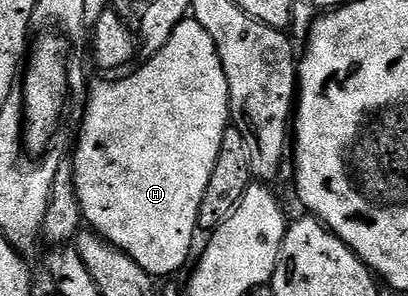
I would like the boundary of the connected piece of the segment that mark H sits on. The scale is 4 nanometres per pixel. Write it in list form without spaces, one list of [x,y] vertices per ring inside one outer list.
[[[192,17],[180,21],[160,53],[141,65],[139,71],[123,79],[110,77],[107,83],[98,83],[91,89],[72,162],[85,226],[132,257],[140,269],[161,277],[174,275],[191,262],[194,231],[199,230],[200,201],[204,201],[204,189],[208,189],[208,177],[212,177],[220,141],[224,141],[230,123],[228,77],[224,77],[208,29]]]

